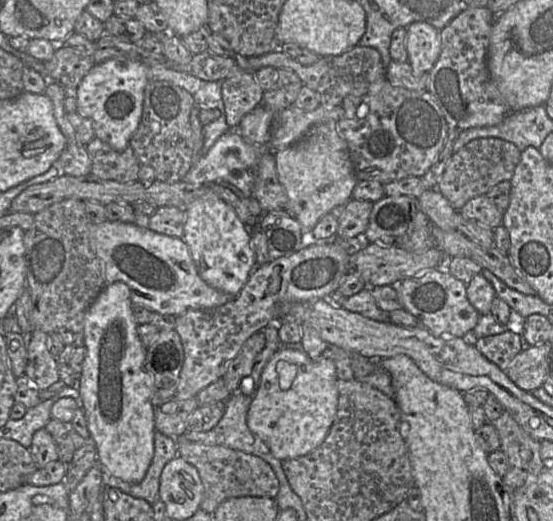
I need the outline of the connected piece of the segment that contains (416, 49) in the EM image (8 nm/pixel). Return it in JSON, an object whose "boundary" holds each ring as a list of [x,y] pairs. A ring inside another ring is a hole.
{"boundary":[[[414,22],[407,27],[407,62],[414,75],[429,73],[437,62],[441,52],[439,30],[425,22]]]}

